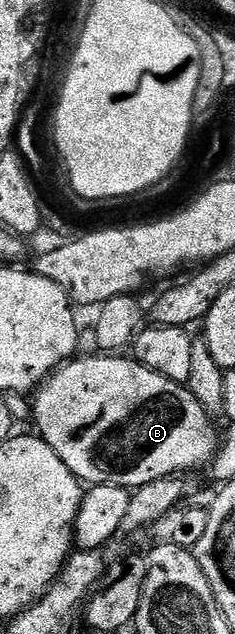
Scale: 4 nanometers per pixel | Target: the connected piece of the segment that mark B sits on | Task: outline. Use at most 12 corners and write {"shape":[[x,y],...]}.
{"shape":[[81,355],[37,386],[42,441],[89,487],[208,466],[180,381]]}

